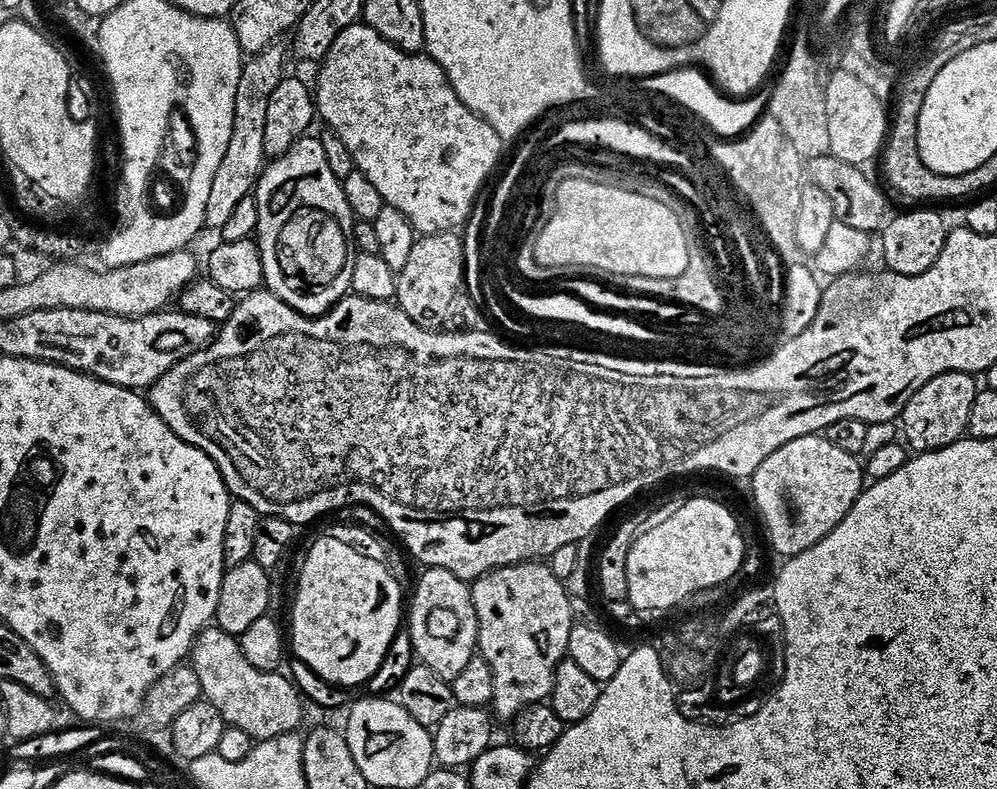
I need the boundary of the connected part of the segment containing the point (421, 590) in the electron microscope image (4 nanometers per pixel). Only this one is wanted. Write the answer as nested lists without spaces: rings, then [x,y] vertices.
[[[429,568],[421,571],[420,581],[416,584],[416,593],[410,596],[410,620],[412,616],[412,644],[416,647],[416,652],[420,655],[419,663],[423,667],[429,668],[438,679],[451,682],[458,678],[458,674],[462,674],[462,670],[466,670],[466,666],[470,666],[472,660],[477,659],[478,645],[480,642],[480,631],[478,630],[478,614],[474,610],[474,602],[472,601],[472,589],[465,581],[460,580],[454,574],[450,574],[450,570],[442,570],[441,568]]]

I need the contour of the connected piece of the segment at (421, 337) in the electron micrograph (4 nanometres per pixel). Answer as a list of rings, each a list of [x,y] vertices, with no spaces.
[[[349,294],[341,299],[327,316],[317,319],[313,324],[314,336],[318,342],[344,344],[347,340],[351,347],[363,346],[376,351],[383,348],[394,349],[394,346],[404,350],[402,352],[407,355],[429,362],[437,361],[440,356],[436,349],[428,348],[428,344],[432,346],[432,342],[436,341],[436,334],[413,326],[406,317],[406,312],[389,301],[377,301],[362,295]]]

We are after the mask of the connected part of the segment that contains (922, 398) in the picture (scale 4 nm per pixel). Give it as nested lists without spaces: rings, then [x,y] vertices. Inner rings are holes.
[[[947,372],[931,379],[918,393],[904,410],[903,419],[908,419],[908,440],[916,448],[948,448],[961,435],[968,431],[968,419],[970,408],[974,404],[974,398],[980,391],[979,379],[974,378],[968,372]]]

